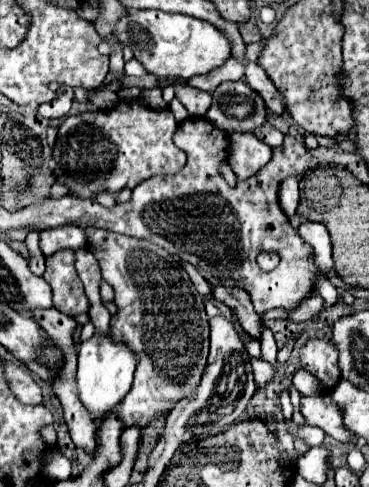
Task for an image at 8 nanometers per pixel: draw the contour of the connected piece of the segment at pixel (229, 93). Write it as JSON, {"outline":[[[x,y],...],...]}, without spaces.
{"outline":[[[244,81],[220,83],[212,93],[212,105],[204,115],[224,133],[254,133],[266,123],[266,103]]]}

